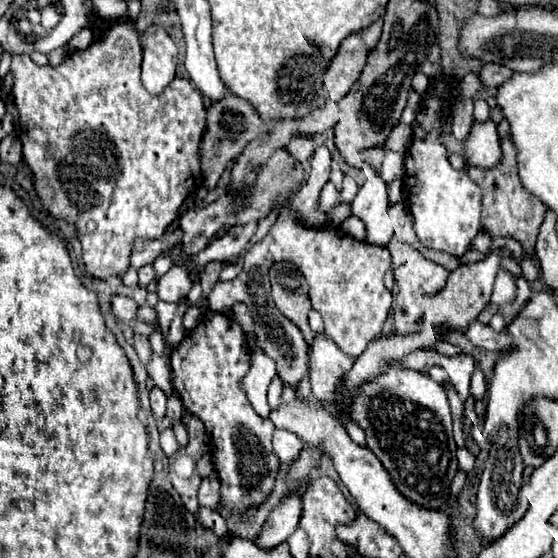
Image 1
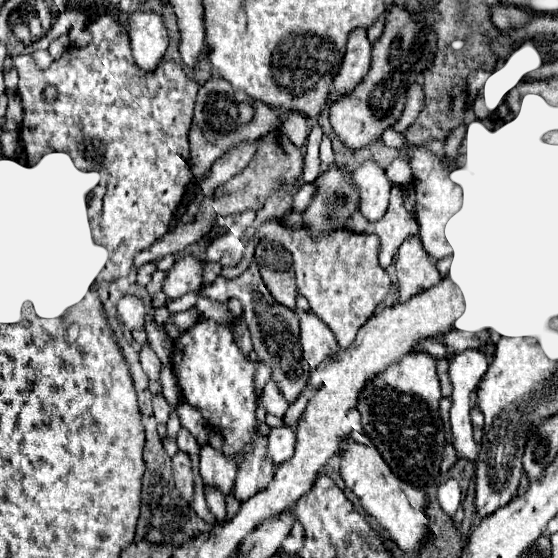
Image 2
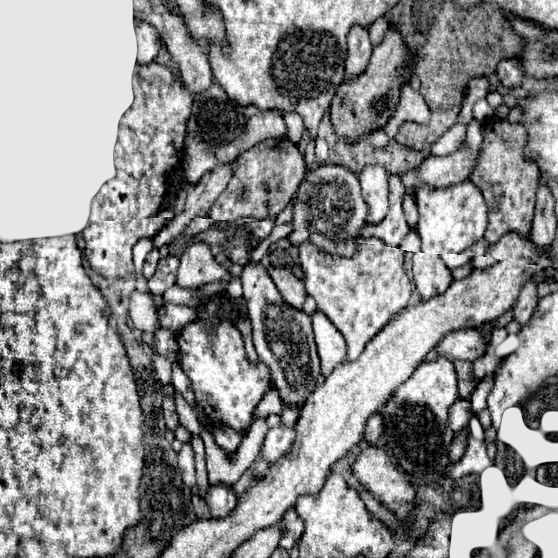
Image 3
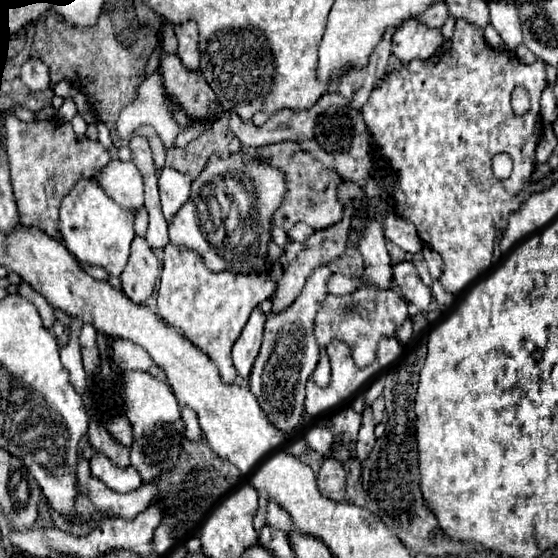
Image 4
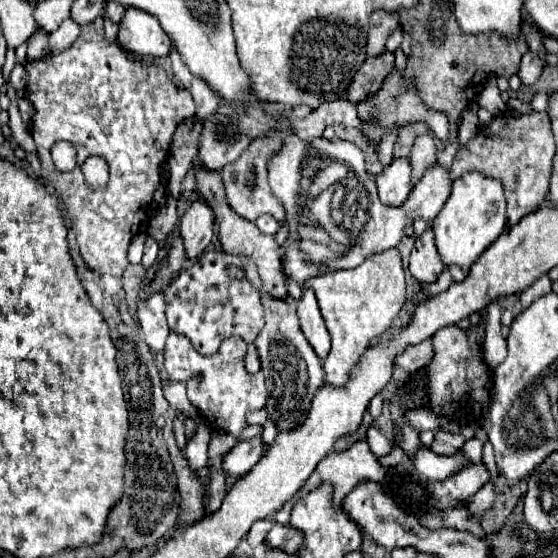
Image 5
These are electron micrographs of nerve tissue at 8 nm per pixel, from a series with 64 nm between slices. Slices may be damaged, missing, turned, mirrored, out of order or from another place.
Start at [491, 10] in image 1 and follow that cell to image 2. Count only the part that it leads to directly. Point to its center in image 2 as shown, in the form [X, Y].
[509, 17]

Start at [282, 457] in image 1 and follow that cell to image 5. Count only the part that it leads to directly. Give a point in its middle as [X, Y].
[248, 452]

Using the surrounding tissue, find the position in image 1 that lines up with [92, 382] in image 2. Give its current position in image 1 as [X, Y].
[92, 384]

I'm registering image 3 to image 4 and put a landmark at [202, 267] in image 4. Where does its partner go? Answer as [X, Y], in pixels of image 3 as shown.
[370, 261]

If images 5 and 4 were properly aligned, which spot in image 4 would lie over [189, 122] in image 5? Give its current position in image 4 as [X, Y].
[372, 126]

